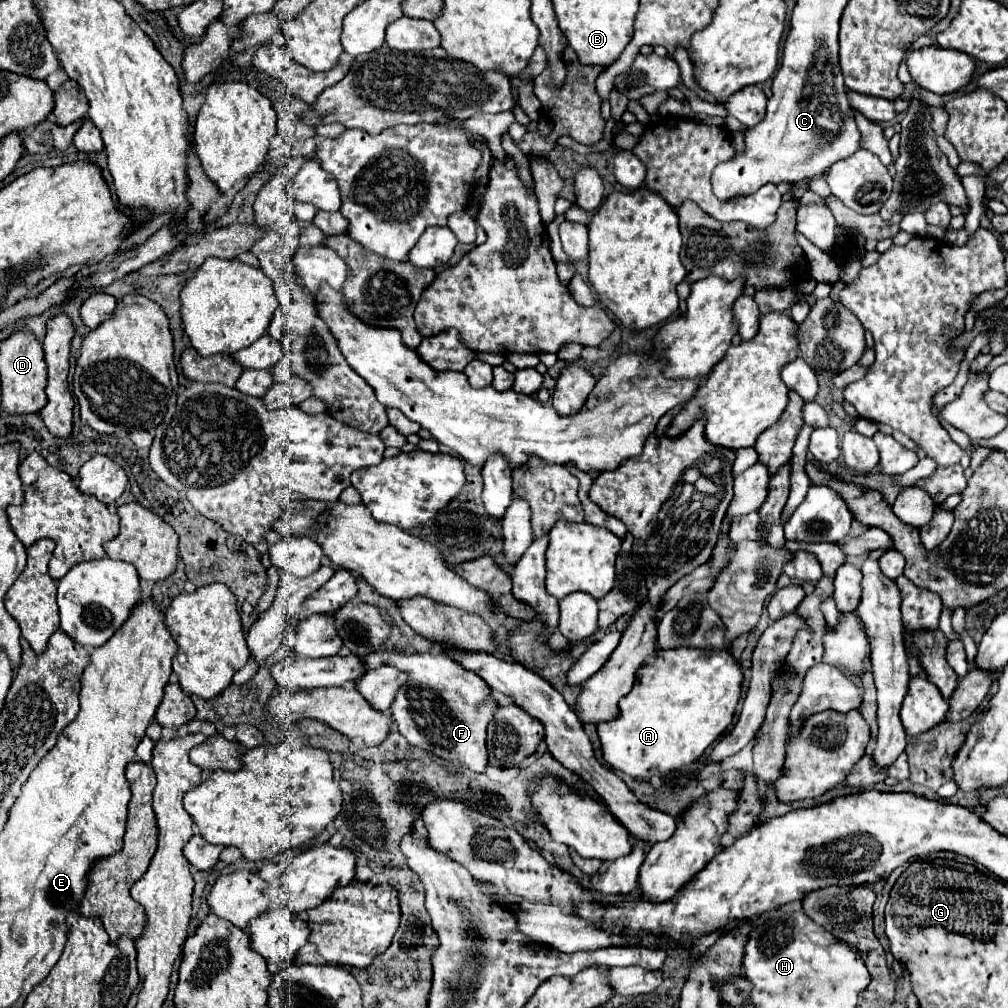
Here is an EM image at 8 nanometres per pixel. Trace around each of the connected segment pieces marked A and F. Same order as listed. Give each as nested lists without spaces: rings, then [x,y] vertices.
[[[659,650],[653,658],[647,658],[645,666],[641,666],[641,670],[637,672],[637,678],[635,678],[635,684],[633,684],[633,690],[621,698],[619,702],[619,714],[609,720],[609,722],[601,722],[597,726],[597,734],[599,734],[599,740],[601,740],[601,752],[603,752],[603,760],[607,762],[609,768],[613,770],[621,770],[637,780],[643,780],[643,782],[649,782],[651,776],[669,776],[671,772],[675,770],[681,770],[685,766],[691,766],[693,762],[697,762],[703,752],[725,732],[725,728],[733,722],[733,712],[735,712],[735,706],[737,706],[737,700],[741,696],[741,680],[743,680],[743,674],[739,670],[739,666],[735,664],[733,656],[727,652],[727,650]]]
[[[445,652],[411,656],[391,654],[385,664],[409,674],[409,682],[397,692],[391,710],[399,732],[413,746],[423,748],[441,760],[457,760],[475,772],[485,772],[485,730],[499,710],[489,684],[485,684],[475,672],[461,668],[461,664]]]

